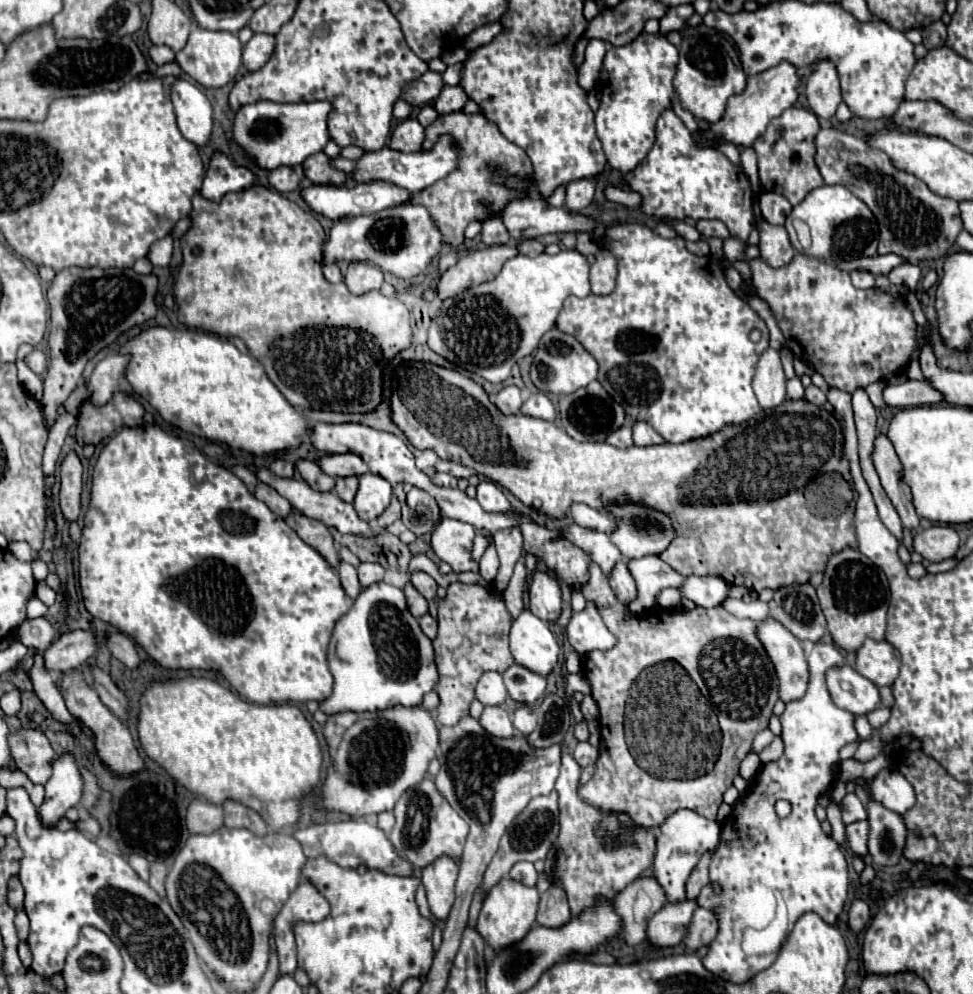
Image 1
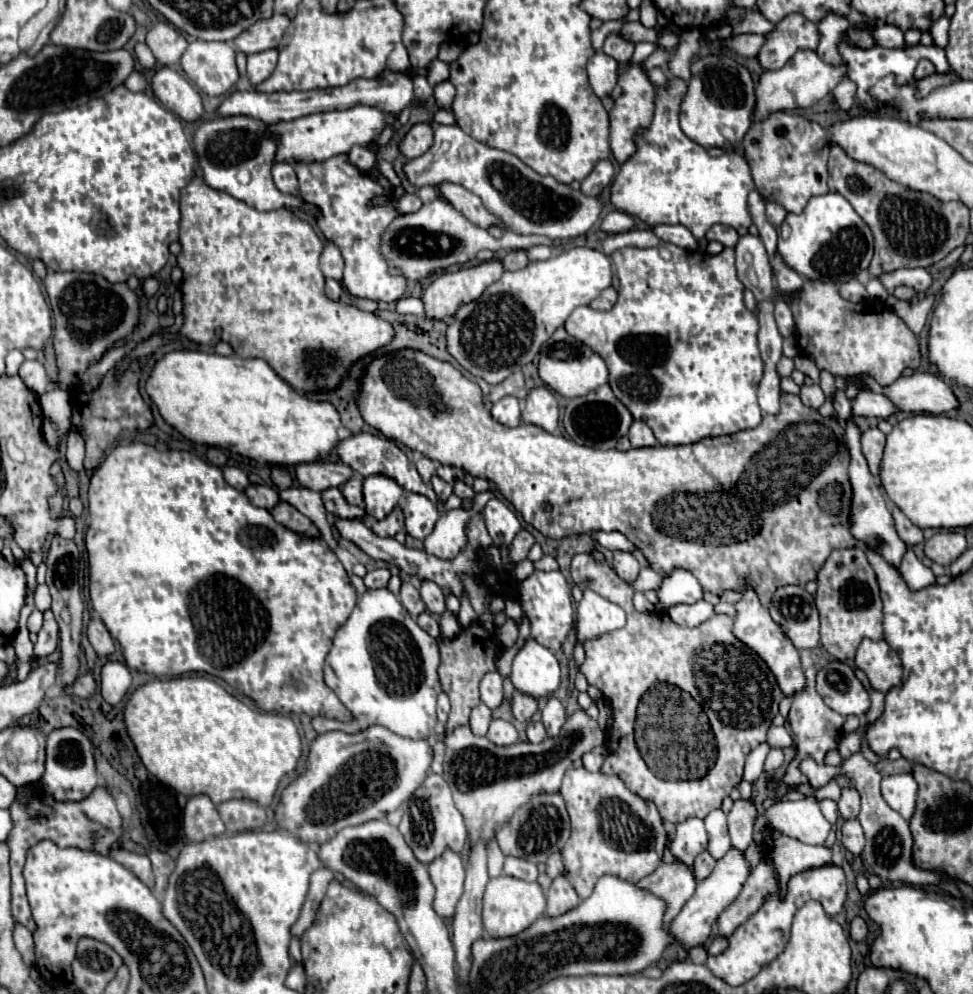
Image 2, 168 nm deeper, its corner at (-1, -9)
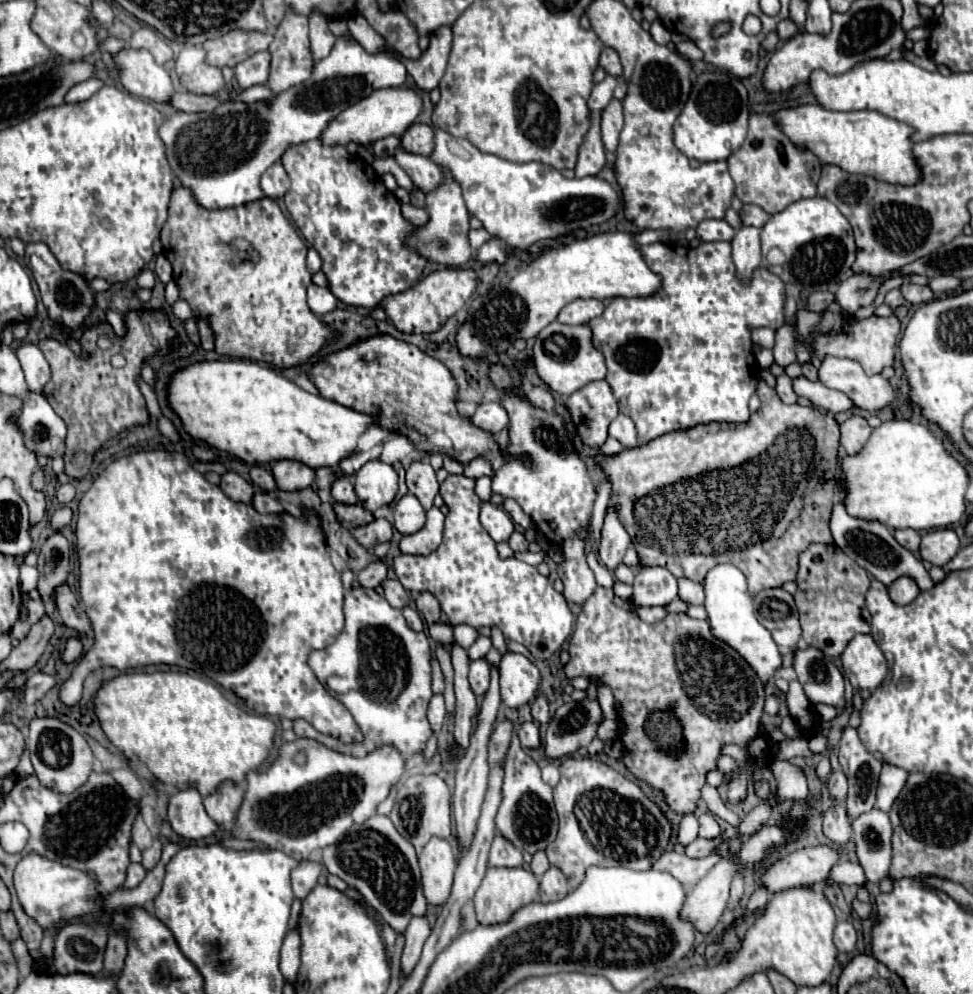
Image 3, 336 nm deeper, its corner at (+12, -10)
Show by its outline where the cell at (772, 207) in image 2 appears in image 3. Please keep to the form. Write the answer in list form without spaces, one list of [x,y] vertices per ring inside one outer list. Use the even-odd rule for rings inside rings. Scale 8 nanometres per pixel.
[[[743,204],[743,210],[741,210],[741,222],[743,222],[743,226],[761,228],[767,220],[769,220],[769,214],[763,208],[759,208],[755,204]]]

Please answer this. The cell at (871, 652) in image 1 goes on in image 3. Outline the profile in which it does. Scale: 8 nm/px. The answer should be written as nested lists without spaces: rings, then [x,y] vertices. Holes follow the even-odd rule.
[[[869,634],[855,636],[841,654],[841,662],[855,690],[875,690],[887,676],[887,660]]]

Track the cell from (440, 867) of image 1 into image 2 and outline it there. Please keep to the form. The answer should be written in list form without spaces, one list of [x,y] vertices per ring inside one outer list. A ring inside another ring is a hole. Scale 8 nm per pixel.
[[[444,851],[444,855],[436,857],[430,865],[430,877],[436,887],[434,909],[442,917],[452,917],[456,911],[456,903],[464,891],[464,863],[460,853]]]

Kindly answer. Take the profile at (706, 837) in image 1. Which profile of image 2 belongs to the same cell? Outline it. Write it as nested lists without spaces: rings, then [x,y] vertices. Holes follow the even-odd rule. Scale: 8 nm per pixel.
[[[686,819],[676,825],[676,835],[670,841],[670,851],[676,859],[684,861],[686,865],[694,863],[694,857],[702,853],[708,845],[708,835],[704,829],[702,819]]]

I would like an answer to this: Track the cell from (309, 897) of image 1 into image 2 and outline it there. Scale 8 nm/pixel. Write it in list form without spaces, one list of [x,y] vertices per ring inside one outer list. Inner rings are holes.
[[[320,867],[318,871],[312,873],[310,877],[310,889],[308,889],[308,897],[304,901],[304,907],[300,911],[300,917],[298,921],[294,923],[292,927],[292,935],[302,935],[314,921],[314,915],[318,911],[318,905],[320,901],[324,899],[326,895],[326,889],[328,889],[328,883],[334,879],[334,873],[328,871],[326,867]]]

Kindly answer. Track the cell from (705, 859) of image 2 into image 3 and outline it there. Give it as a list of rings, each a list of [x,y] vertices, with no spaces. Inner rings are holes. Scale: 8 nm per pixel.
[[[697,838],[693,840],[687,848],[685,848],[685,854],[689,858],[705,858],[711,854],[711,848],[715,846],[715,840],[705,840],[705,838]]]

